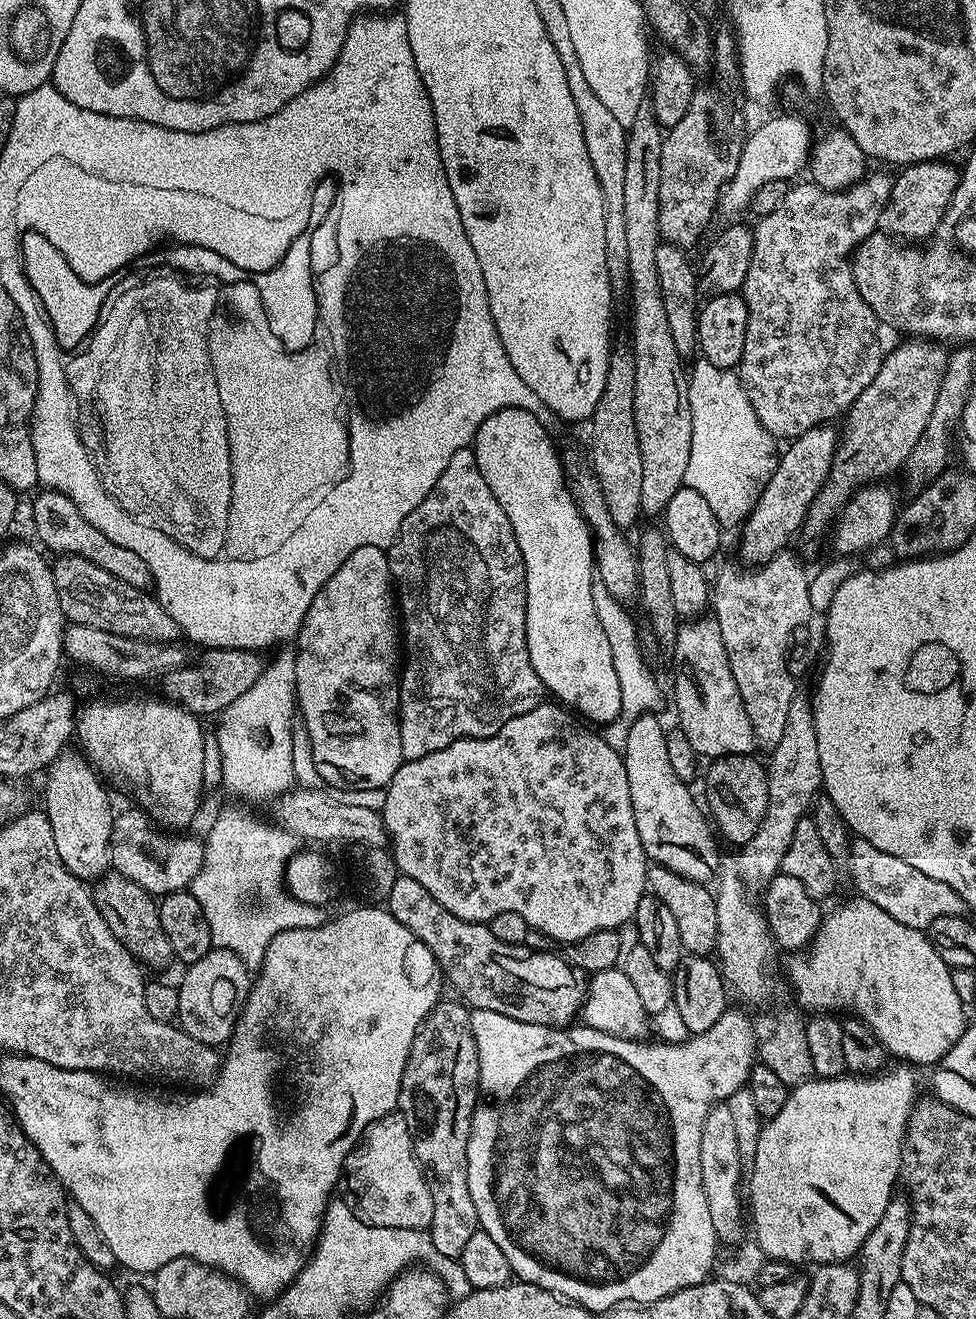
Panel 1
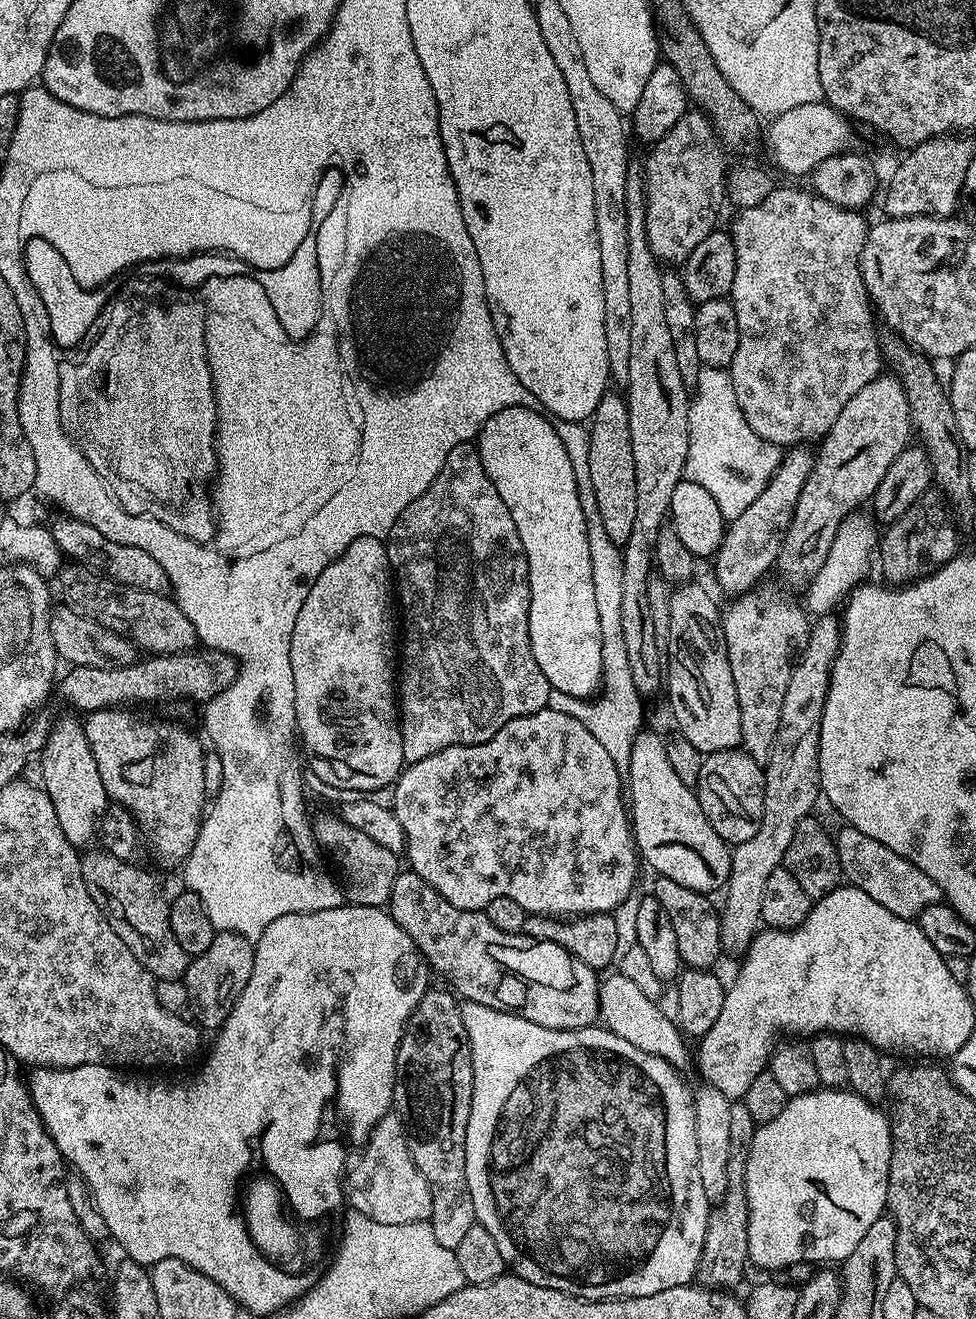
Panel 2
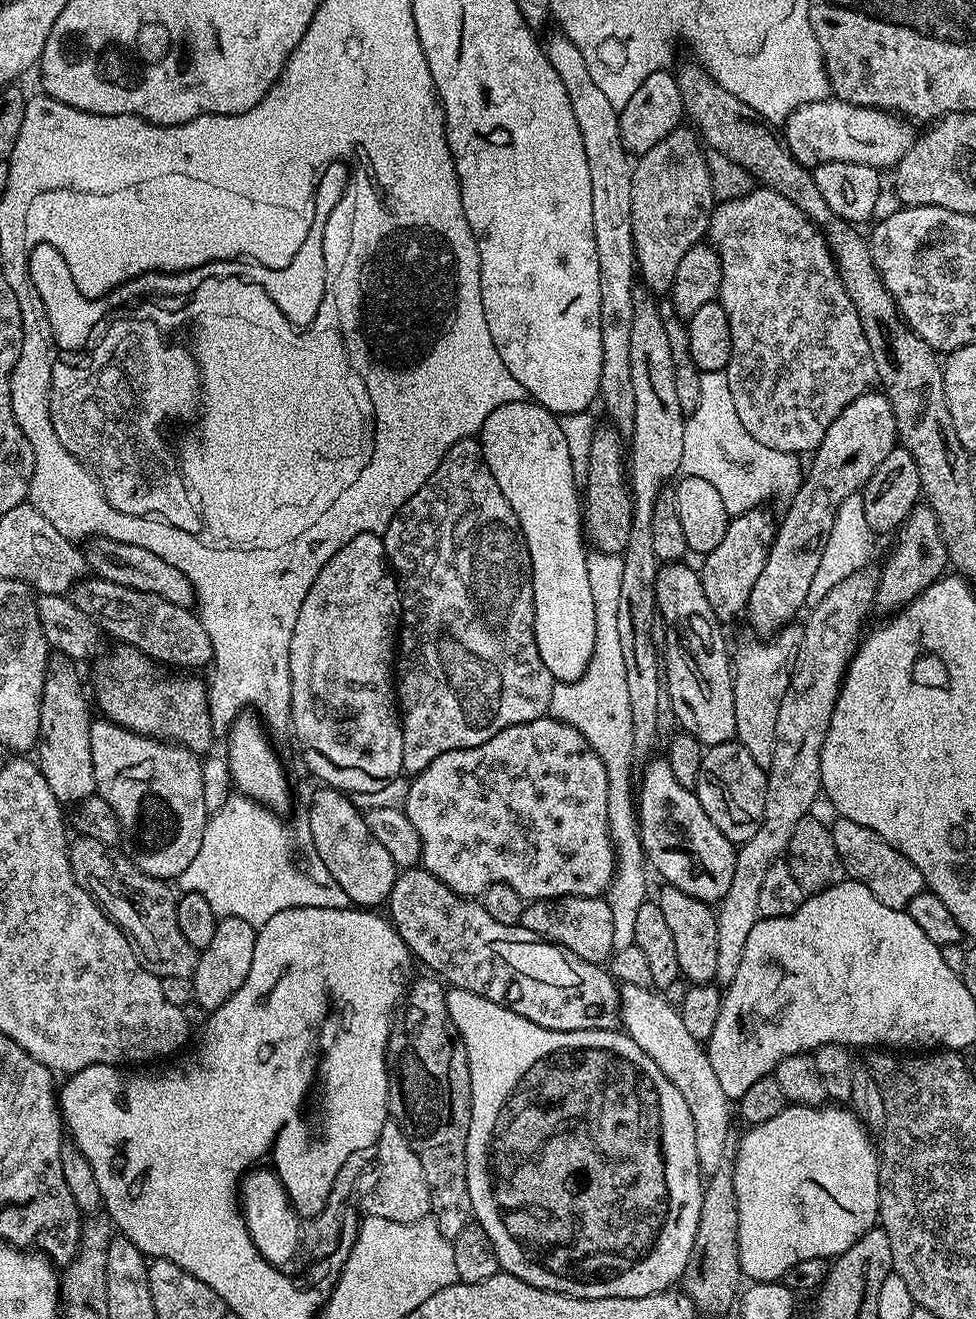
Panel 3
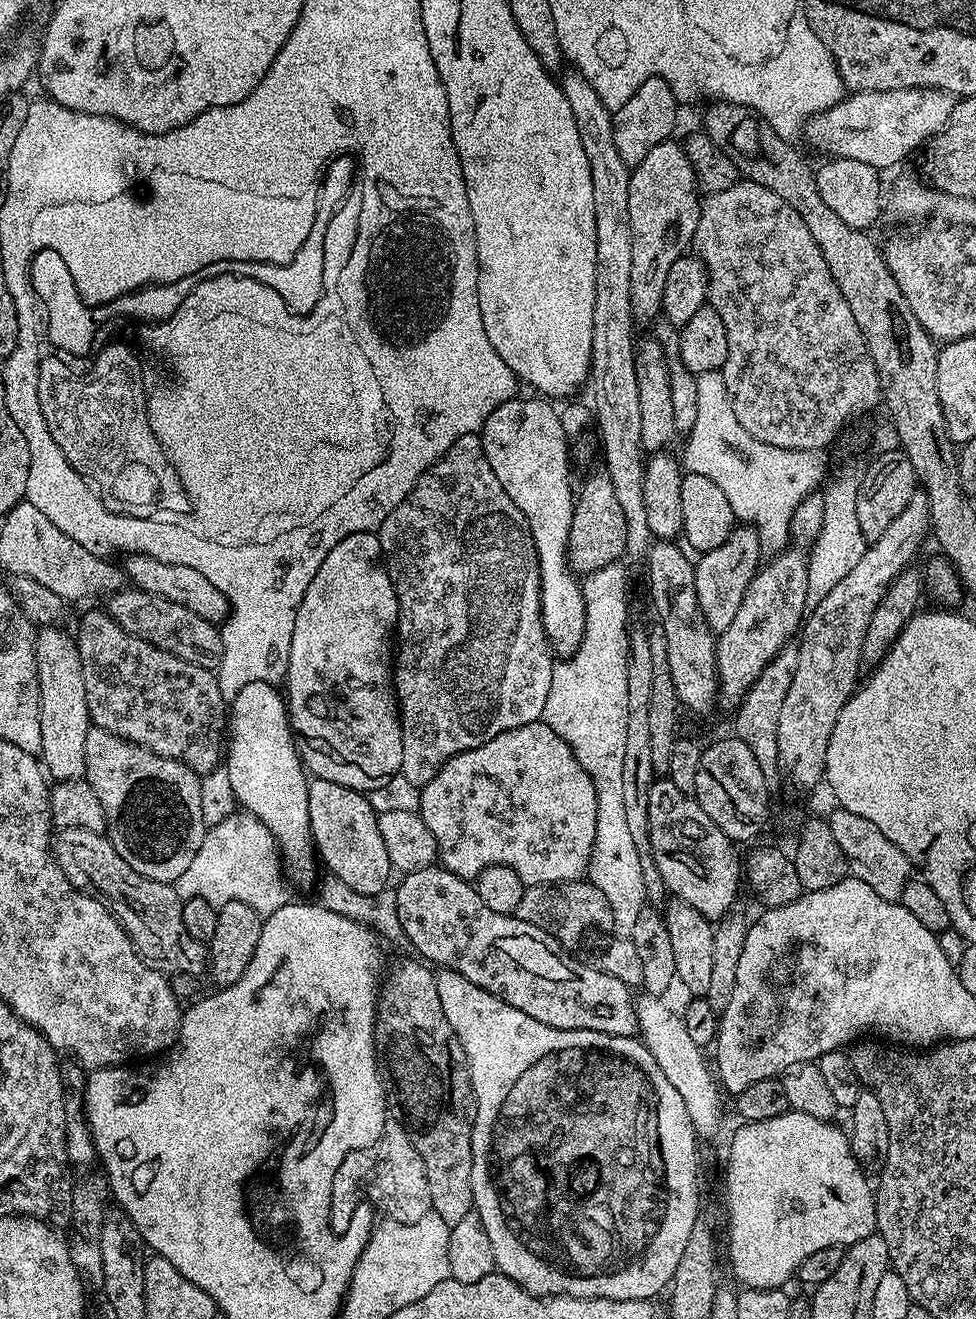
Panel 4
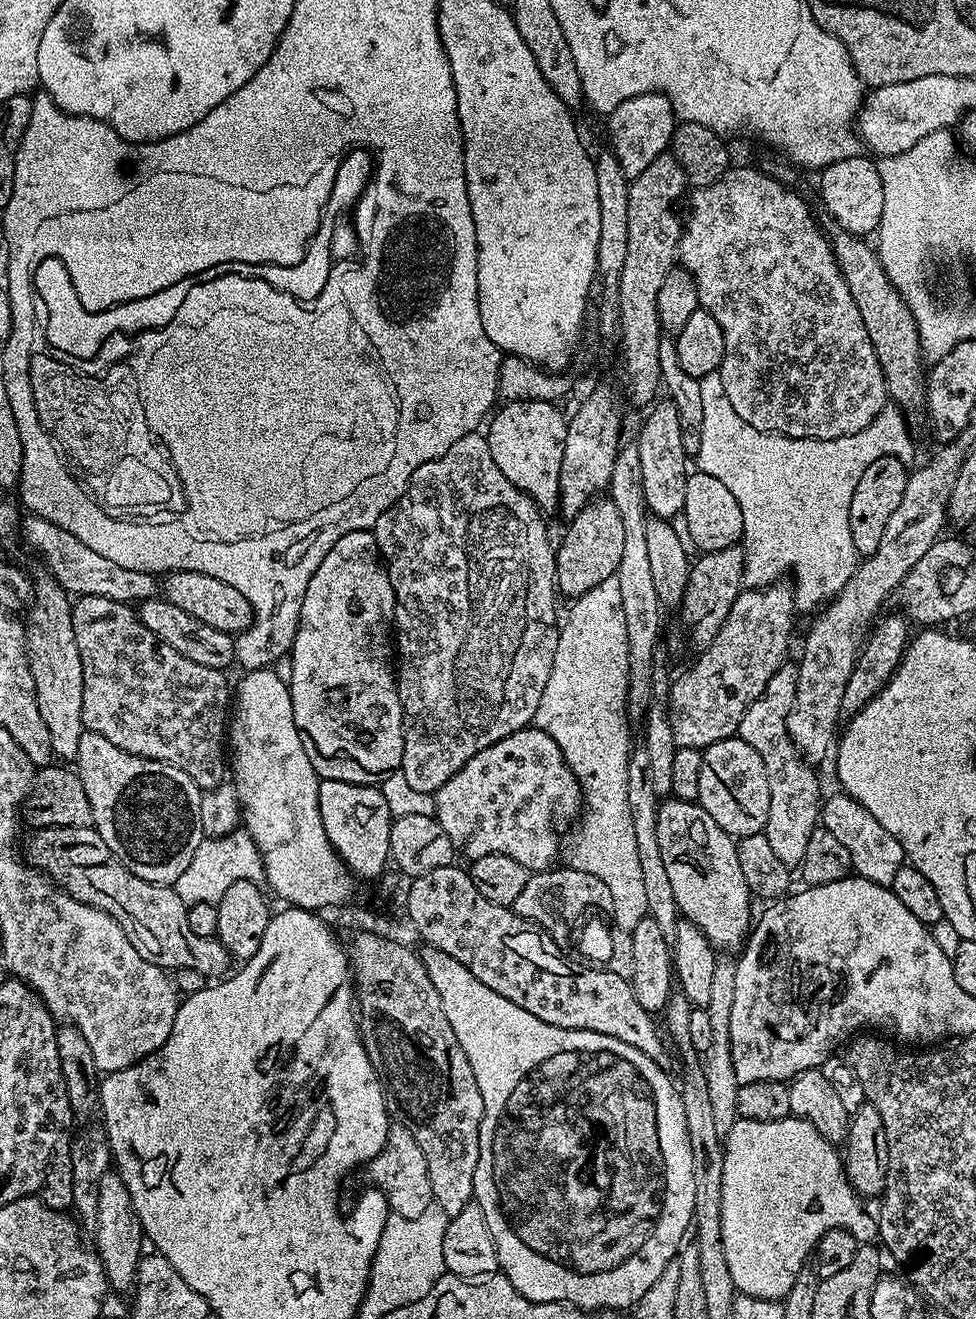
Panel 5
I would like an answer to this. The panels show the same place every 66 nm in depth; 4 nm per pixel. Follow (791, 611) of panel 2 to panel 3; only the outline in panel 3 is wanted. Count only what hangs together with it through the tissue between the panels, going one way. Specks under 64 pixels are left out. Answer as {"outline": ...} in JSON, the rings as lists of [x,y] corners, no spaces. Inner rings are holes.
{"outline":[[[799,623],[785,624],[771,638],[748,640],[734,652],[732,689],[735,739],[746,746],[746,750],[750,750],[750,758],[754,758],[754,762],[765,766],[774,754],[774,726],[778,726],[778,706],[782,702],[782,694],[786,694],[790,669],[794,663],[794,649],[799,645],[803,633]]]}

